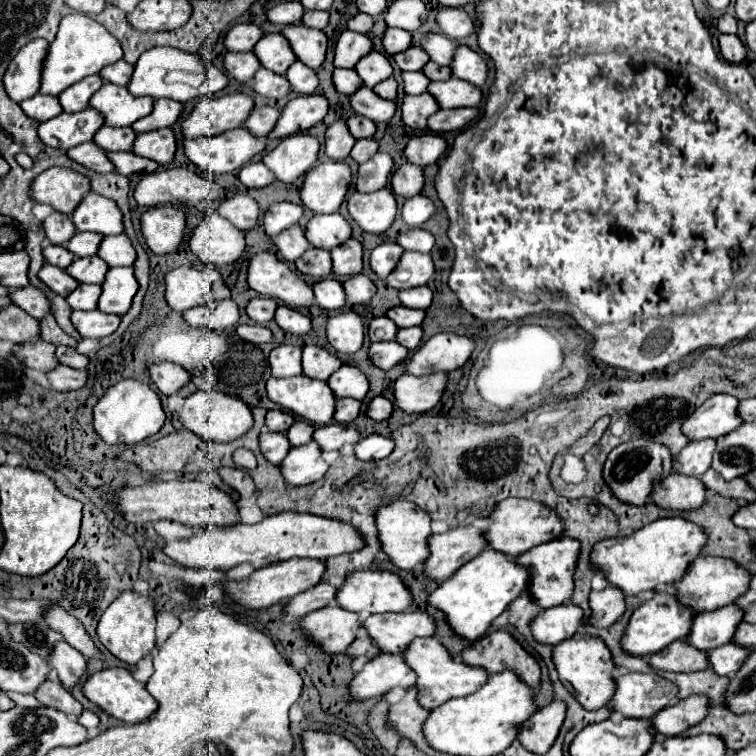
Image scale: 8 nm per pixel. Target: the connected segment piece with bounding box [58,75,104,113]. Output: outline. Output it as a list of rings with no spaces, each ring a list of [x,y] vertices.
[[[90,75],[90,77],[84,77],[82,81],[74,83],[72,87],[68,87],[58,99],[60,99],[60,105],[66,113],[74,113],[74,111],[82,111],[88,107],[88,101],[90,97],[104,85],[102,77],[100,75]]]

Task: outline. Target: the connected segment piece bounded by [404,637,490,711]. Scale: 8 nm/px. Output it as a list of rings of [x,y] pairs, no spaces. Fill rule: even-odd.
[[[426,637],[426,639],[414,639],[408,647],[408,651],[404,651],[404,659],[406,663],[416,671],[418,675],[418,701],[426,707],[426,709],[434,709],[444,705],[450,699],[456,697],[464,697],[470,695],[474,691],[478,691],[486,679],[490,677],[488,671],[484,667],[474,667],[474,665],[466,665],[464,661],[454,661],[454,657],[448,653],[448,649],[438,641],[438,637]]]

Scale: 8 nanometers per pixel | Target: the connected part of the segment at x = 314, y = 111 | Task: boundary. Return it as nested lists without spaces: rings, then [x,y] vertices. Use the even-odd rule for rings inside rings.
[[[298,95],[288,101],[278,119],[278,127],[272,133],[272,139],[288,137],[294,133],[304,133],[312,125],[320,123],[330,111],[330,103],[324,95]]]

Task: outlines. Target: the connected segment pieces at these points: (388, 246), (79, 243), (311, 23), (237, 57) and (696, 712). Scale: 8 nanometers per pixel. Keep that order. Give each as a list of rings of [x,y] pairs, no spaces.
[[[382,243],[370,253],[370,267],[380,279],[386,279],[396,269],[402,253],[404,249],[400,249],[396,243]]]
[[[84,231],[84,233],[76,233],[70,241],[68,241],[68,249],[76,255],[76,257],[90,257],[96,255],[100,241],[104,239],[104,235],[94,233],[94,231]]]
[[[306,11],[304,17],[302,17],[302,23],[304,23],[306,27],[326,29],[328,19],[330,19],[330,13],[328,13],[328,11]]]
[[[244,51],[244,53],[226,53],[224,57],[224,67],[226,73],[234,79],[238,79],[240,83],[250,81],[256,71],[260,69],[260,61],[252,51]]]
[[[690,695],[686,699],[678,699],[664,711],[656,715],[652,721],[652,733],[658,735],[680,735],[686,729],[700,723],[710,709],[710,701],[706,695]]]

